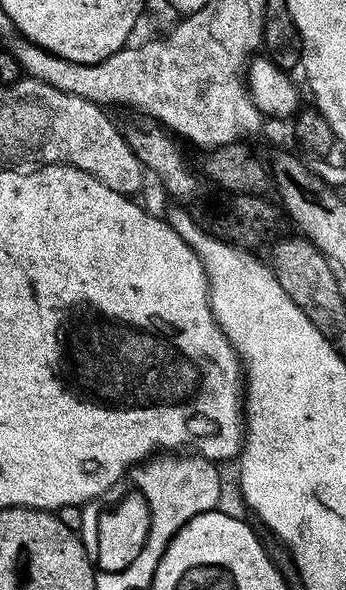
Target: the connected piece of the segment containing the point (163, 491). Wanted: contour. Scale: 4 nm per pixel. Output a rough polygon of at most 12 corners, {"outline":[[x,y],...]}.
{"outline":[[199,454],[139,465],[149,534],[131,571],[150,574],[176,531],[217,507],[222,481]]}

